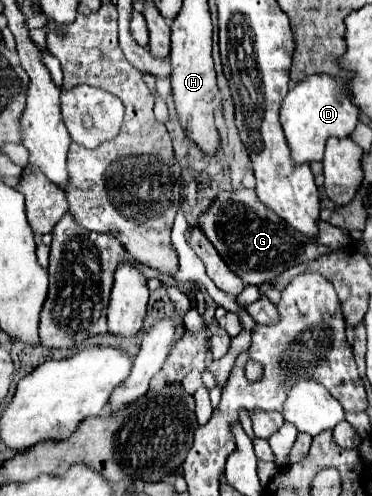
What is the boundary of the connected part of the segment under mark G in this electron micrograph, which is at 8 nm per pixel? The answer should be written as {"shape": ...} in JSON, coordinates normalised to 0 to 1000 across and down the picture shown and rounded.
{"shape":[[[677,381],[591,389],[570,417],[538,438],[538,462],[548,466],[548,474],[570,486],[602,530],[613,530],[613,538],[661,575],[699,575],[737,563],[774,538],[839,526],[844,518],[876,514],[898,502],[919,502],[919,494],[946,494],[946,478],[930,474],[919,462],[892,458],[876,446],[860,446],[855,458],[860,474],[849,486],[806,474],[796,462],[780,462],[780,454],[769,454],[715,413],[704,413]]]}

